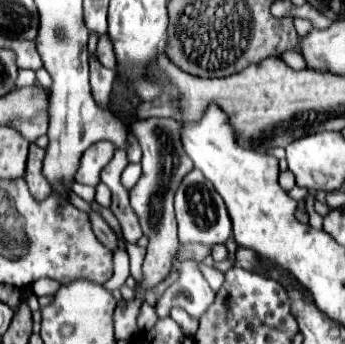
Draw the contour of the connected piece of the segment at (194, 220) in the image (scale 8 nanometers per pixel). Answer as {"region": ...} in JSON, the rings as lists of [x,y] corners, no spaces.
{"region":[[[191,170],[175,194],[175,214],[179,224],[179,242],[201,242],[201,244],[219,244],[227,242],[233,234],[231,230],[231,218],[227,214],[227,208],[223,204],[223,198],[215,192],[213,184],[205,180],[205,176],[199,170]]]}

